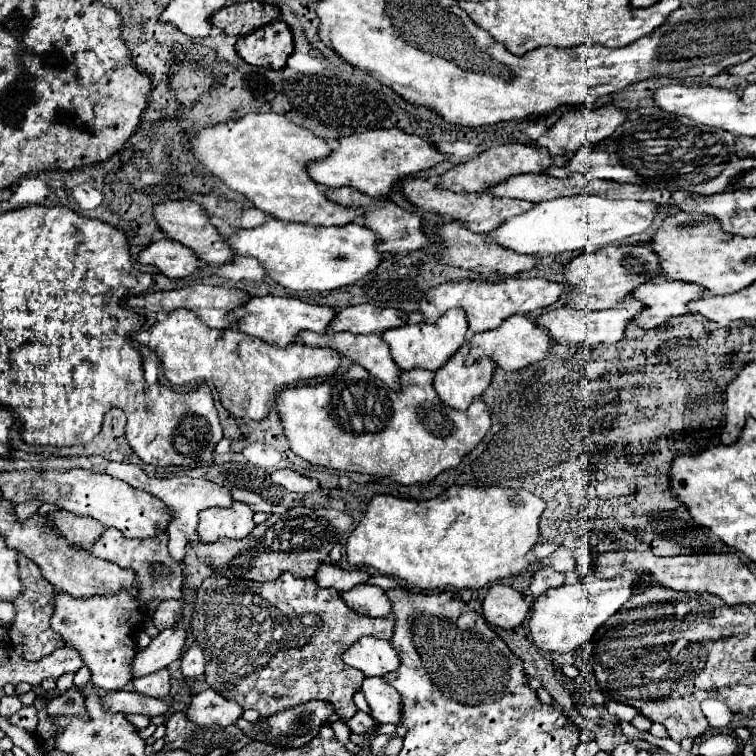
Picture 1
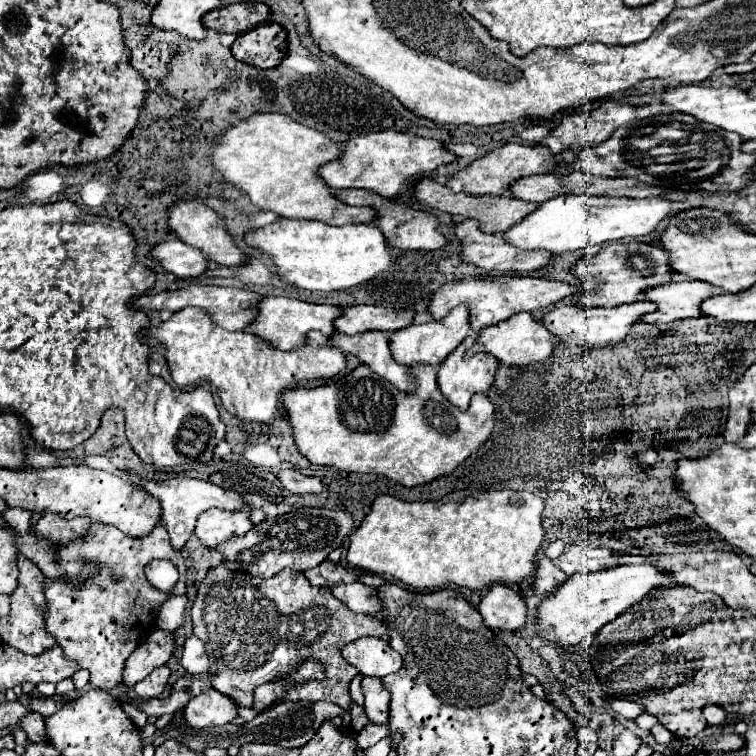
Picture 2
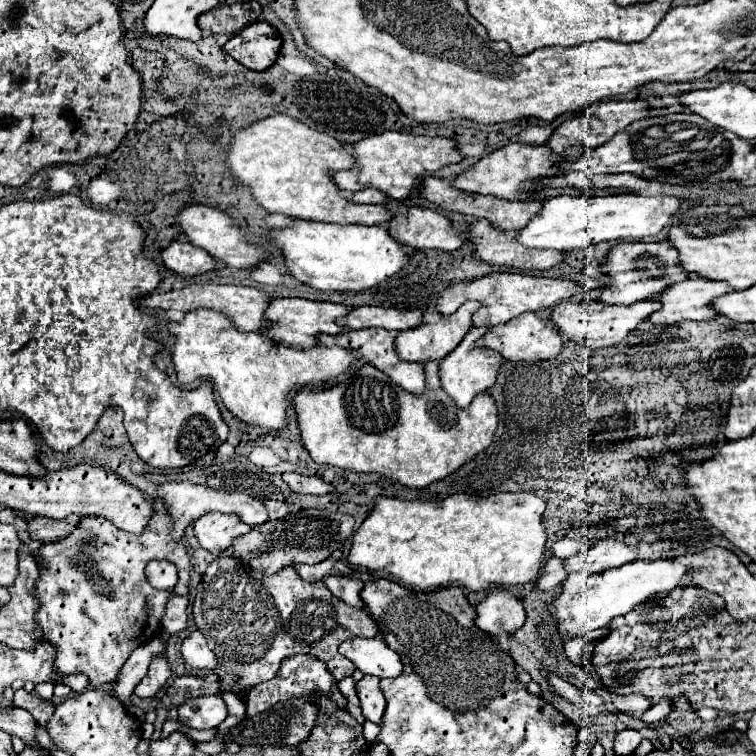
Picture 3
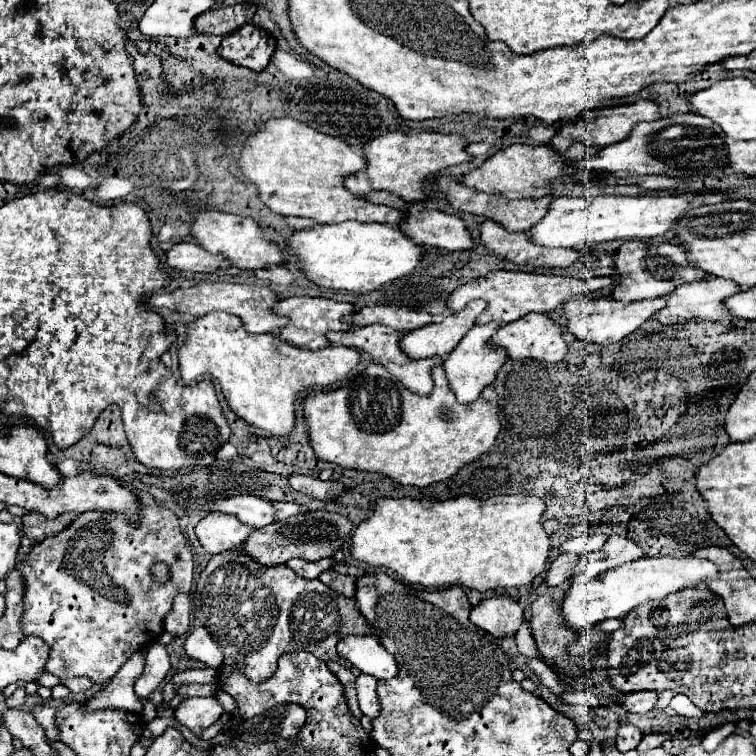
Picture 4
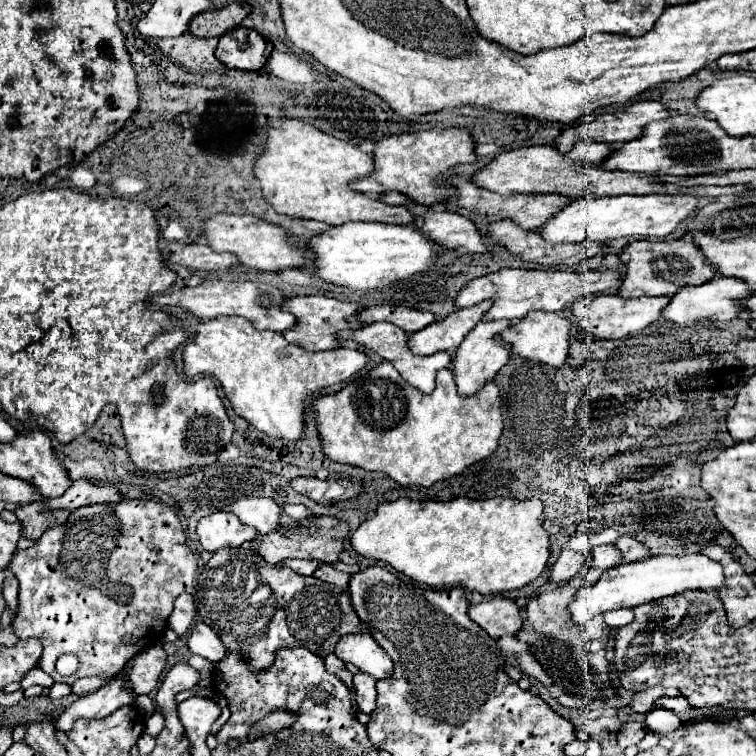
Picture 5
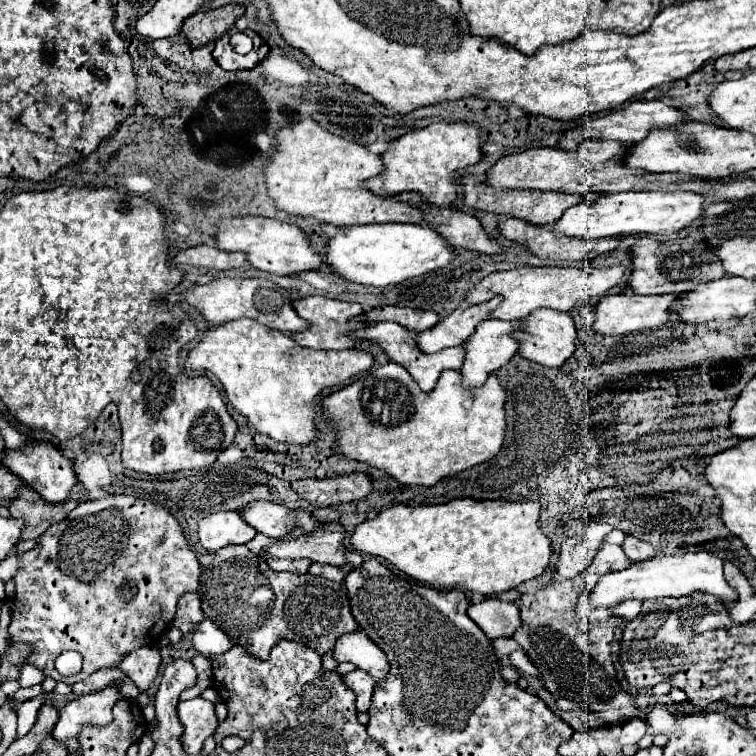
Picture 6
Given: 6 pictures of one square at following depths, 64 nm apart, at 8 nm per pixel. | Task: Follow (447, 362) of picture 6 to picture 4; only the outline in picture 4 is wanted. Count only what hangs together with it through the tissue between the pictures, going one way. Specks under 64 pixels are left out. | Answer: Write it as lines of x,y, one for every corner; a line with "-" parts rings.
372,324
372,326
364,326
364,328
354,328
348,332
328,332
326,334
328,342
332,346
350,346
350,348
358,348
364,350
372,360
376,360
378,364
382,364
384,368
388,368
388,372
392,372
392,376
396,376
410,392
416,392
420,396
430,394
432,392
432,376
430,370
436,364
442,364
440,358
424,358
424,360
412,360
408,358
402,350
400,350
400,334
388,326
382,324

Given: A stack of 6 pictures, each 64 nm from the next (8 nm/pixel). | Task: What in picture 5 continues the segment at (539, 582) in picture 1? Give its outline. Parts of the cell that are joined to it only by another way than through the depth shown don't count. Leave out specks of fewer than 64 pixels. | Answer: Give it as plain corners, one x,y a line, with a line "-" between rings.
564,550
556,564
552,566
550,570
550,580
554,584
562,584
562,582
568,582
570,578
574,578
578,572
580,572
580,566
588,560
588,554
586,552
580,552
580,554
574,554
572,550

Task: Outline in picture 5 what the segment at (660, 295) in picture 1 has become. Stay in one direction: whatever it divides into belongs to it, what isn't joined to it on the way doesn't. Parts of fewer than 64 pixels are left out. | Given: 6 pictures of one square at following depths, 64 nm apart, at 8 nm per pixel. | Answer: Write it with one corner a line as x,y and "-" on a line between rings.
716,276
706,284
698,284
698,286
688,286
688,288
680,288
680,292
676,292
670,300
670,304
664,308
662,316
678,326
694,326
698,322
728,322
732,318
742,318
748,316
744,308
740,308
738,300
748,298
752,292
748,288
748,284
744,280
732,280
732,278
724,278
724,276

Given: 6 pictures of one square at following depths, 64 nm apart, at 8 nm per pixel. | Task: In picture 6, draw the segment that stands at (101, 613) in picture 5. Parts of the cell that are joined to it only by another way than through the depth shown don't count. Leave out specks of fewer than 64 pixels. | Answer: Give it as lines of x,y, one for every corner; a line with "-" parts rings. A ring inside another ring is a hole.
104,496
98,500
90,500
84,502
80,506
76,506
60,524
54,524
52,528
48,528
36,542
36,546
28,552
18,554
20,558
20,566
18,572
14,576
16,582
16,594
14,594
14,608
12,608
12,622
8,632
12,634
12,642
14,644
32,644
36,648
36,652
28,658
28,662
36,668
40,668
46,676
54,678
56,682
66,682
66,684
74,684
80,682
84,678
88,678
90,674
102,670
102,668
118,668
120,660
124,656
128,656
128,652
134,652
136,648
142,646
156,646
160,642
160,638
164,636
164,632
168,630
168,624
172,622
174,614
176,614
176,602
182,594
186,592
196,592
198,590
198,580
202,574
202,566
198,562
198,556
188,548
188,542
184,538
184,532
180,528
180,524
176,522
176,518
158,502
152,500
138,500
132,496
-
64,650
76,650
82,654
84,658
84,666
76,676
60,676
54,668
54,660
64,652

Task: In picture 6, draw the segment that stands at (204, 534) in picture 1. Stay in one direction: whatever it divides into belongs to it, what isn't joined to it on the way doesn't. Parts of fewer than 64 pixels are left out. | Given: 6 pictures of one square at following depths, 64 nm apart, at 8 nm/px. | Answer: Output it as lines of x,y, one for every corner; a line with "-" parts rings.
234,510
204,516
198,522
198,538
208,552
216,552
230,544
246,544
254,536
256,530
248,526

